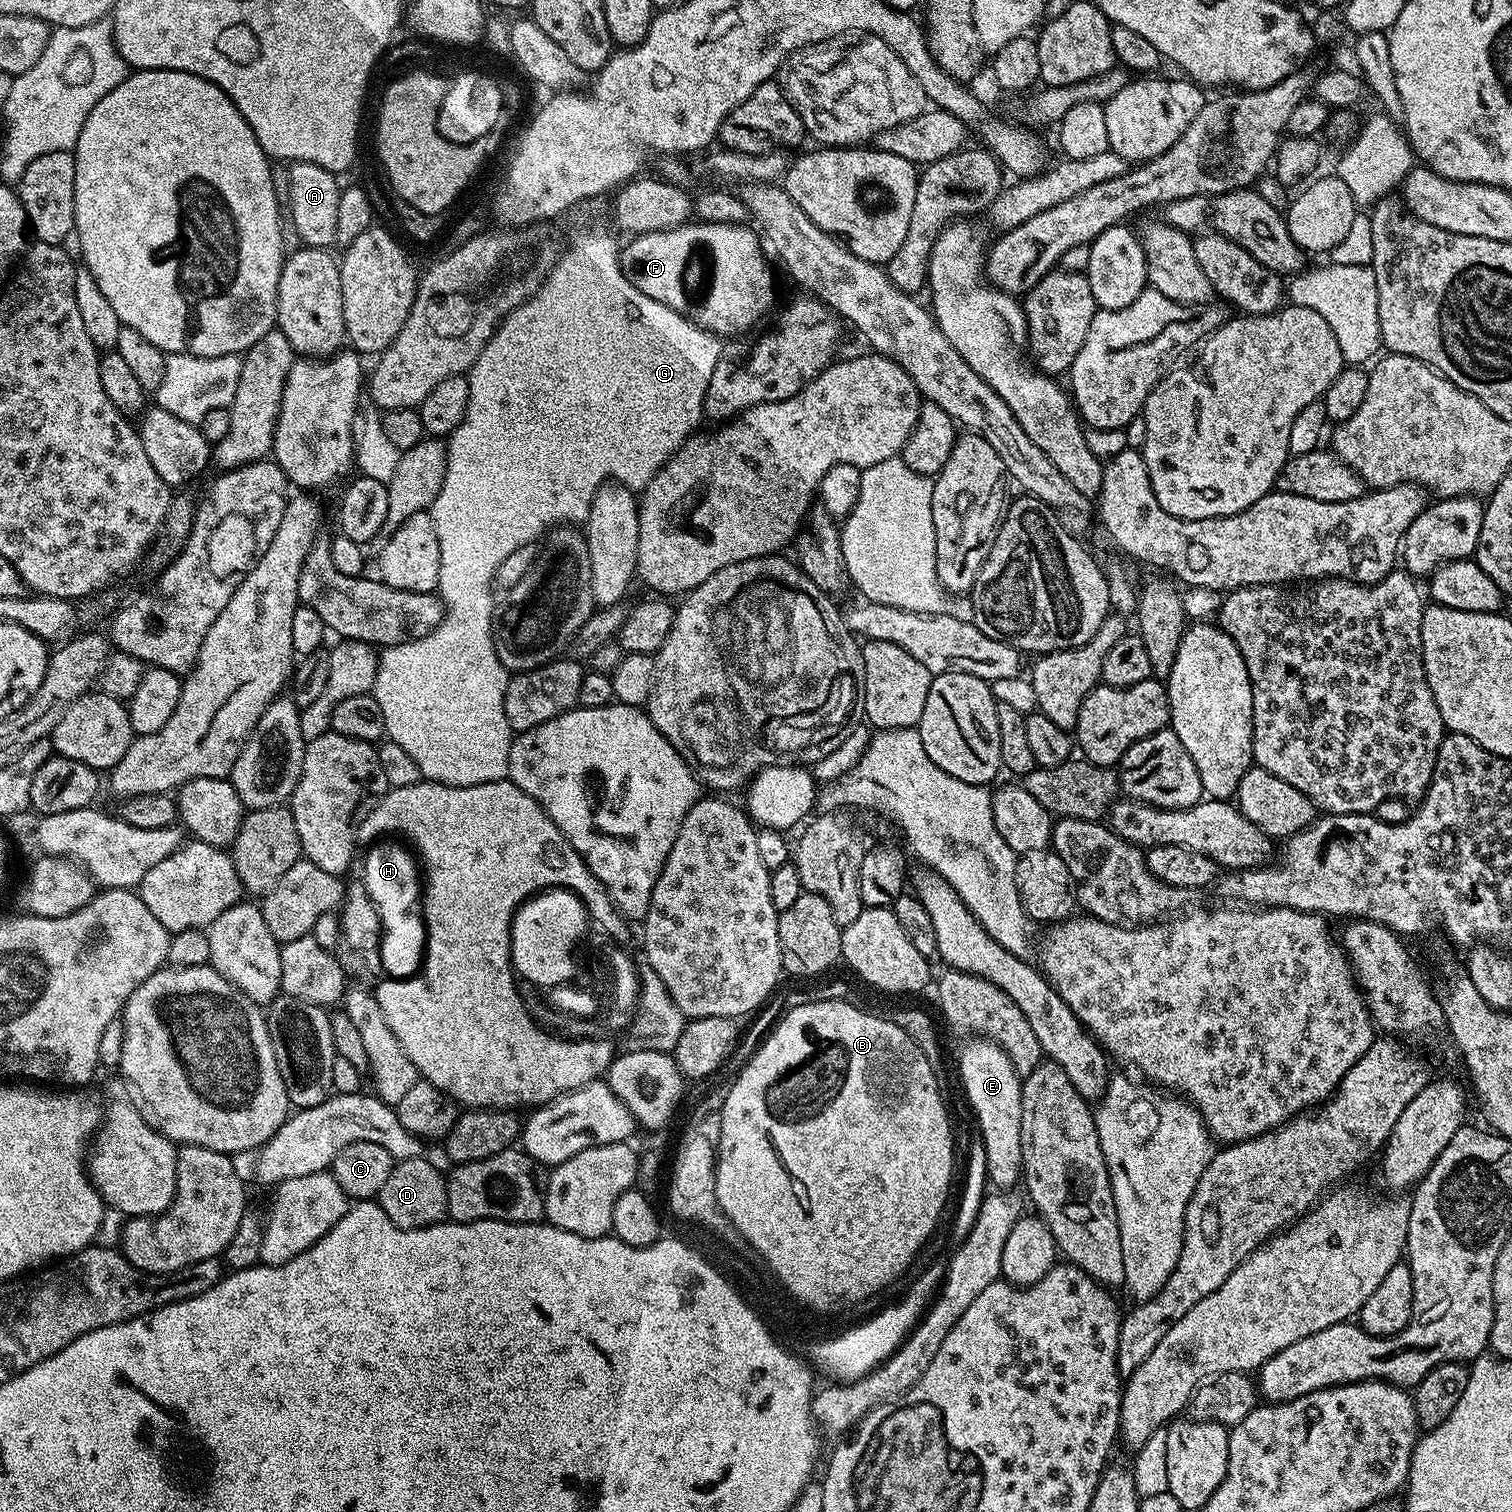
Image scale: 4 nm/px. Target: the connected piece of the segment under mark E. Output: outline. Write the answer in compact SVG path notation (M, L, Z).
M972 1038L969 1039L969 1044L965 1046L960 1052L960 1080L964 1083L964 1092L968 1095L968 1104L972 1107L972 1112L976 1115L976 1124L980 1127L978 1132L979 1139L984 1141L984 1153L986 1154L986 1170L988 1171L987 1179L996 1183L996 1186L1004 1186L1000 1184L1008 1184L1012 1179L1021 1175L1024 1163L1022 1162L1022 1094L1020 1093L1020 1086L1022 1083L1022 1076L1016 1072L1014 1065L1007 1054L989 1039Z

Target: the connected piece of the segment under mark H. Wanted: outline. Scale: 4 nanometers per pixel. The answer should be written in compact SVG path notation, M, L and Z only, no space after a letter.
M381 838L365 852L368 853L364 856L362 883L380 915L380 949L385 977L411 978L421 971L426 955L421 865L413 849L396 838Z

